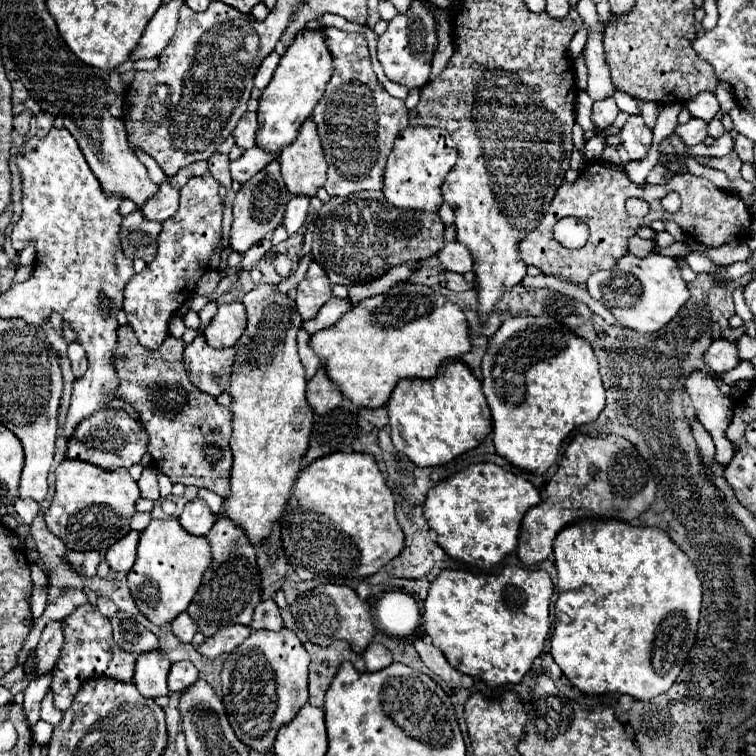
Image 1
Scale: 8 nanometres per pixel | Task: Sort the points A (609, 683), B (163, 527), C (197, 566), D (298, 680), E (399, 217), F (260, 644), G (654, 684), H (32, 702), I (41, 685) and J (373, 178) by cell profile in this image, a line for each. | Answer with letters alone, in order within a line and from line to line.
A G
B C
D F
E
H I
J

